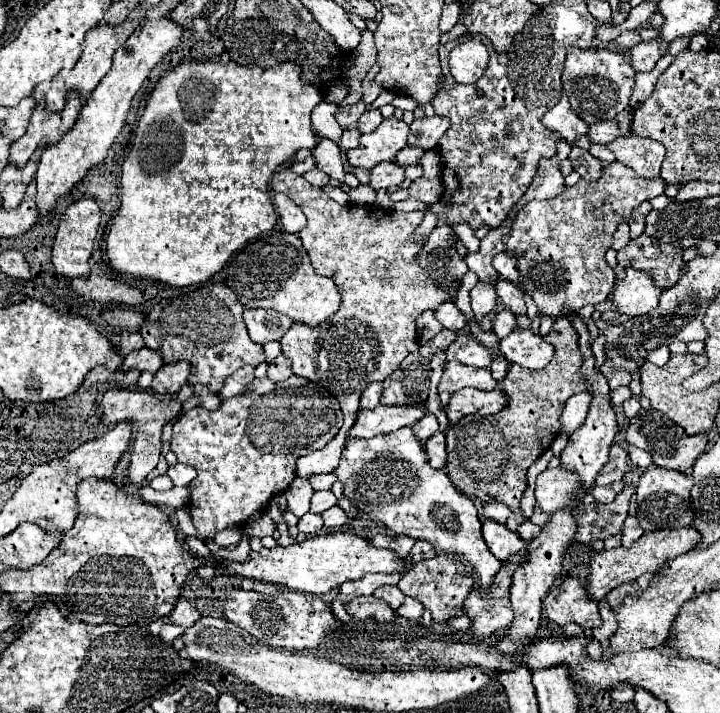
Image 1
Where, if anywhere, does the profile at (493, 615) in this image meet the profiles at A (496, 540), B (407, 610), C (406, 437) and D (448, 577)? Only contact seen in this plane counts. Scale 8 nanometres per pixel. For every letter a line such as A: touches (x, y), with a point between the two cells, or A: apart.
A: touches (514, 554)
B: apart
C: touches (492, 580)
D: touches (465, 599)

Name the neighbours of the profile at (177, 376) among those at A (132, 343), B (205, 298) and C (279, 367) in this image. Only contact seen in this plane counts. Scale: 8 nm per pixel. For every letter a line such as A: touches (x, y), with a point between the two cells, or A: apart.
A: apart
B: touches (182, 360)
C: apart

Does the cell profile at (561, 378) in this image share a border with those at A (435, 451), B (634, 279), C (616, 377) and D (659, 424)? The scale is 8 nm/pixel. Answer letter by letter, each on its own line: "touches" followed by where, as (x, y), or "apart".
A: touches (446, 451)
B: apart
C: apart
D: apart

